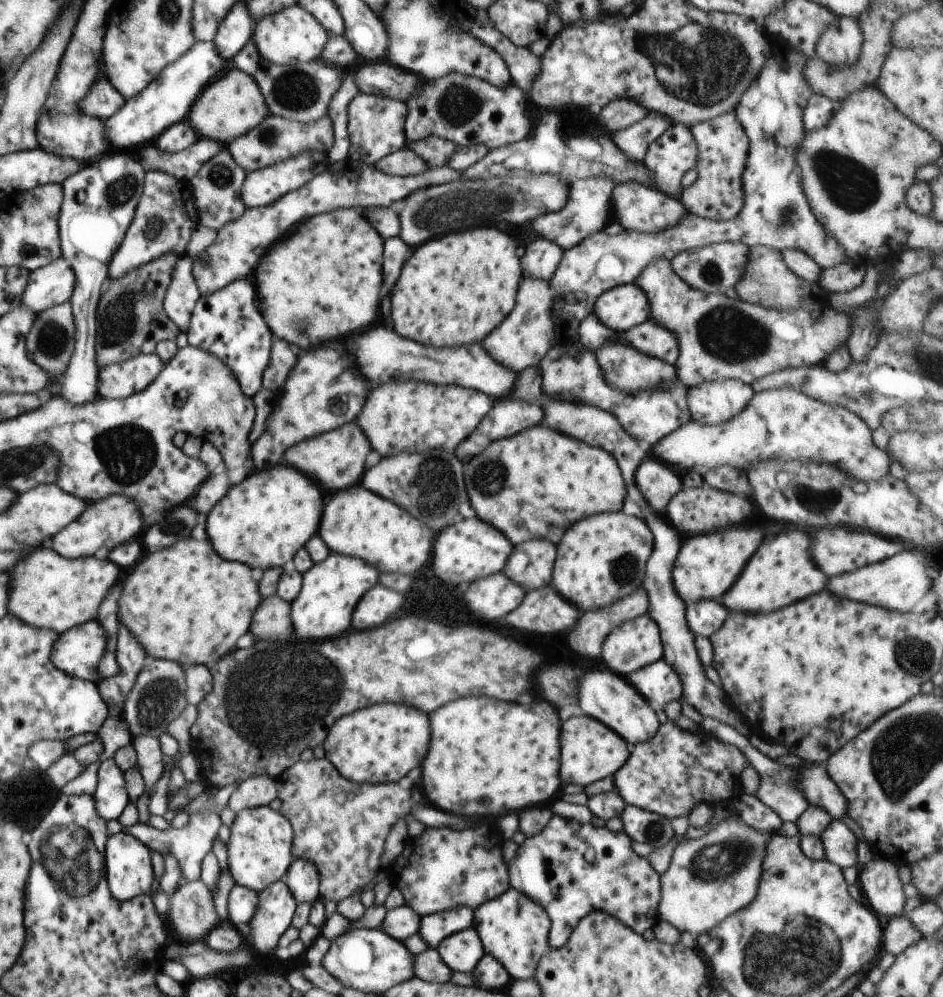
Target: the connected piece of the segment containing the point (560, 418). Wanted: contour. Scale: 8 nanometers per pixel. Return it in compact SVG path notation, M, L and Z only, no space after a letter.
M544 394L542 395L542 400L540 400L540 408L544 410L542 426L548 426L548 428L552 428L552 430L558 430L558 432L562 432L562 434L566 434L566 436L570 436L570 438L580 440L580 442L586 442L588 446L600 446L602 450L610 452L610 454L616 458L616 462L618 462L618 466L620 466L620 470L622 470L622 476L624 476L624 480L626 484L628 484L628 494L630 494L630 498L632 498L642 510L648 512L649 504L644 502L644 498L642 498L640 492L636 490L634 477L638 465L648 456L649 448L638 444L636 440L632 440L632 438L622 430L622 426L616 422L616 418L612 418L612 414L602 412L602 410L598 410L598 408L590 408L590 406L574 404L574 402L548 400Z

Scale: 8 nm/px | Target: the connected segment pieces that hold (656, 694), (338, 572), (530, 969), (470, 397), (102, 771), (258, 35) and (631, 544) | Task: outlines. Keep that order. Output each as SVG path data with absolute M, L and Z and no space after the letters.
M663 658L629 674L626 679L654 708L682 697L680 677Z
M331 555L303 574L303 583L291 604L290 620L293 638L302 641L326 640L344 634L352 628L351 618L358 601L374 585L378 585L379 570L357 557Z
M510 888L498 898L480 905L473 915L471 927L478 933L485 954L500 962L512 980L532 979L540 959L550 949L551 920L544 907Z
M422 382L384 384L370 392L356 424L362 428L372 450L382 458L402 452L424 452L430 448L454 450L493 406L492 398L472 388Z
M114 757L99 766L99 783L93 797L98 816L106 822L119 821L119 816L130 801L126 793L124 772L116 765Z
M298 3L276 14L262 17L255 22L251 36L261 57L277 65L288 65L297 61L310 62L320 58L328 39L324 27Z
M624 512L596 514L570 526L562 540L556 545L557 557L553 564L553 577L550 582L556 592L575 605L581 613L599 609L626 597L642 588L645 568L653 551L653 534L642 520L626 516Z

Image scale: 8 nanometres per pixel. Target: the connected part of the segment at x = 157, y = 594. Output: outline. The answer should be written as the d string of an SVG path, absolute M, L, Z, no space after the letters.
M180 540L170 548L150 554L136 572L124 582L122 596L118 598L118 618L136 642L143 646L148 658L168 659L184 668L192 665L211 666L234 648L236 640L250 628L254 610L261 603L258 582L252 578L252 570L238 562L222 560L208 540Z

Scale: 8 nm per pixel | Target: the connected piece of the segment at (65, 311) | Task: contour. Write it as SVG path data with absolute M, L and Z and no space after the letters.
M70 301L39 312L25 338L28 358L43 368L48 376L63 378L75 349L75 328L75 318Z

